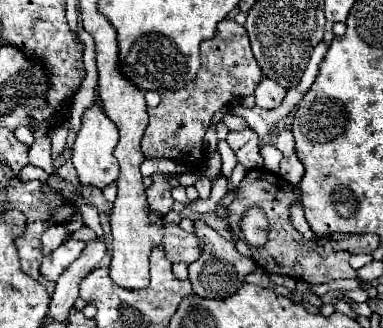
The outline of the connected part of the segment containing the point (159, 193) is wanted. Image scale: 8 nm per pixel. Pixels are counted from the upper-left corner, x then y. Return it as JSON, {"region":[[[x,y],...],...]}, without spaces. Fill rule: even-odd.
{"region":[[[152,174],[152,186],[146,188],[146,196],[148,196],[148,206],[150,210],[160,212],[162,216],[166,216],[174,204],[172,196],[170,196],[170,188],[172,188],[172,180],[168,178],[168,174]]]}

